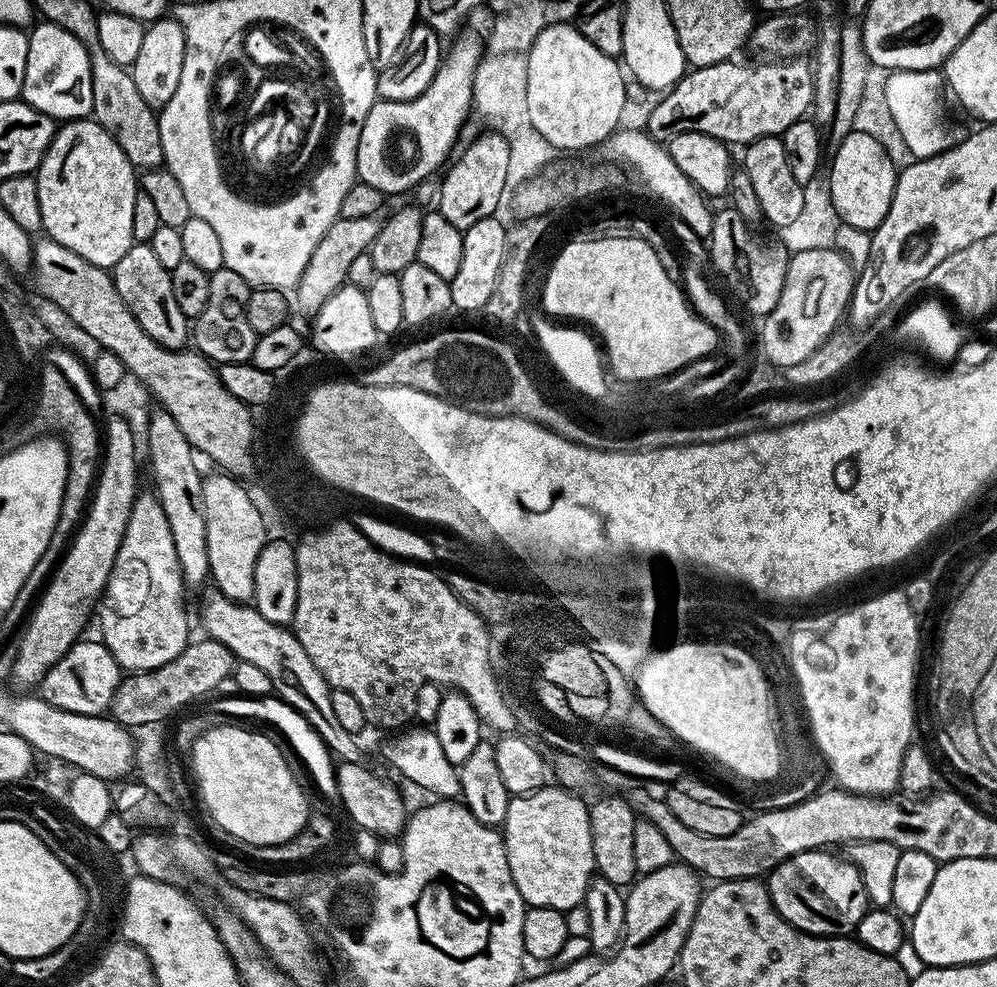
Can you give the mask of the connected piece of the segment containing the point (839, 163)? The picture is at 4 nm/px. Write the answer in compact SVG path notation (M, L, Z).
M855 130L842 142L842 146L838 146L836 152L831 153L830 159L832 169L827 169L826 175L841 221L871 233L890 210L898 169L890 162L886 150L882 150L882 142L870 138L870 134Z

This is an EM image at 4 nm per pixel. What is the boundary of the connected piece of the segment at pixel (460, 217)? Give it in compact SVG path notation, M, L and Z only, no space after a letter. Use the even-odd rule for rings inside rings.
M493 130L486 132L485 136L478 137L460 157L457 155L447 165L443 173L444 181L440 184L438 211L444 215L446 222L454 222L454 226L462 230L494 214L494 206L501 197L502 186L505 185L510 148L506 138L499 133Z

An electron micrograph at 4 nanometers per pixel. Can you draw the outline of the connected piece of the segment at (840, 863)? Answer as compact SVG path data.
M835 851L803 852L784 860L766 877L768 893L778 914L790 926L812 936L851 937L870 907L866 886L851 860L832 852Z

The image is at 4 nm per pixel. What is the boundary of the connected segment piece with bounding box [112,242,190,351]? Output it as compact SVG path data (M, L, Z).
M133 243L112 269L112 277L118 294L122 295L135 320L156 342L163 348L176 351L181 351L187 345L185 342L190 338L190 322L175 301L171 273L161 266L149 243Z

